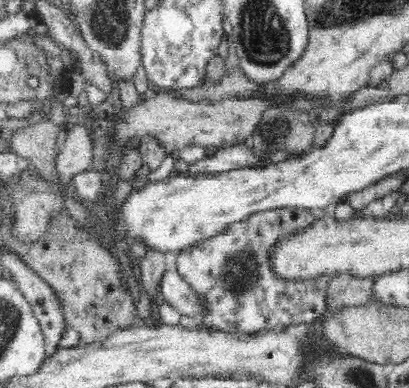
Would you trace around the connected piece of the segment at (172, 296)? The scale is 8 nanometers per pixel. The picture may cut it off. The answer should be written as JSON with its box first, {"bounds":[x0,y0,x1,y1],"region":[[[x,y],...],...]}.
{"bounds":[160,271,209,321],"region":[[[165,271],[160,285],[160,300],[169,306],[177,308],[182,315],[200,321],[209,315],[209,298],[205,294],[193,291],[191,284],[173,271]]]}

